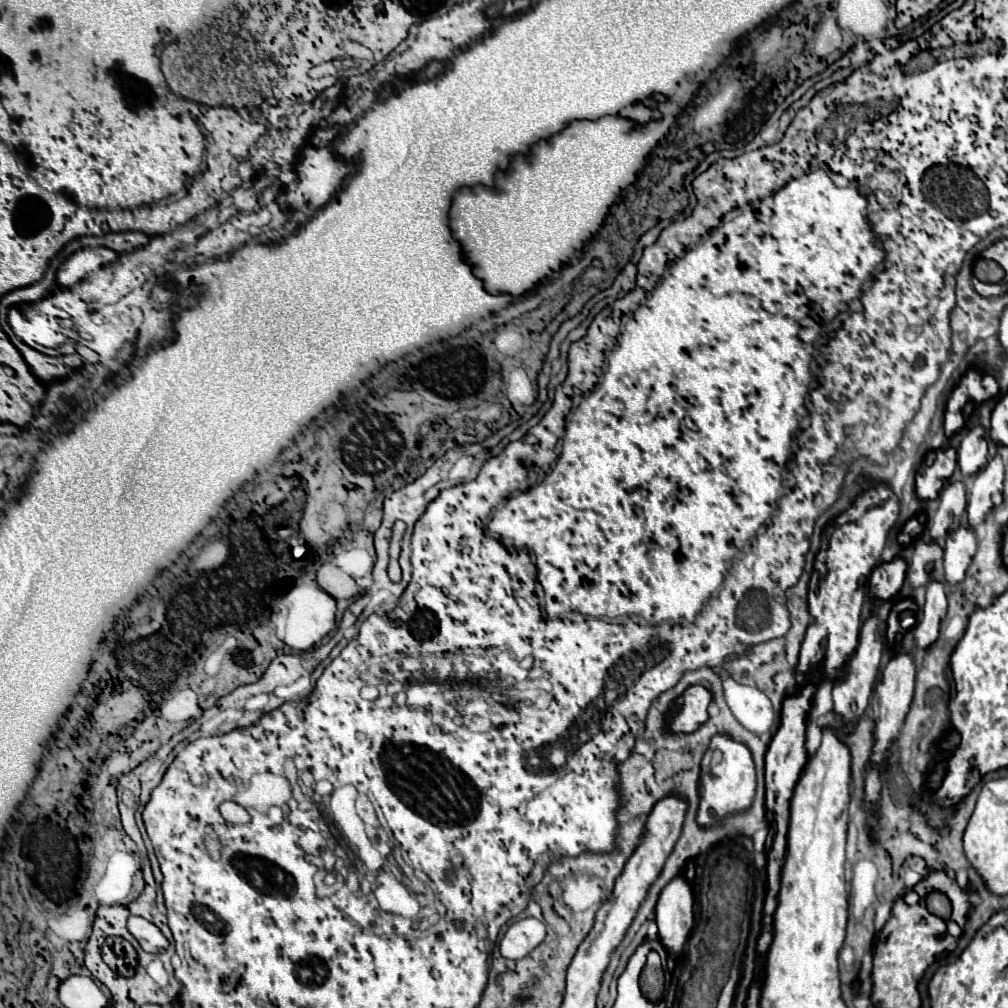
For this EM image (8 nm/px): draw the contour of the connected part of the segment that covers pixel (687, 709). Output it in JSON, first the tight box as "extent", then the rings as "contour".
{"extent":[669,686,711,732],"contour":[[[691,686],[685,690],[685,698],[681,698],[681,714],[669,720],[669,730],[673,732],[693,732],[707,718],[707,706],[711,704],[711,694],[703,686]]]}

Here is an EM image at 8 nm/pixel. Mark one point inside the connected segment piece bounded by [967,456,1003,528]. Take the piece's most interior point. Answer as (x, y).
(990, 482)

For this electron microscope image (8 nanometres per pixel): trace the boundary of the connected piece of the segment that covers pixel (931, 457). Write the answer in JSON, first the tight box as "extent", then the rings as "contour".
{"extent":[915,448,957,500],"contour":[[[953,448],[929,452],[917,470],[917,484],[915,484],[917,498],[935,500],[941,494],[945,482],[951,478],[955,464],[957,454]]]}

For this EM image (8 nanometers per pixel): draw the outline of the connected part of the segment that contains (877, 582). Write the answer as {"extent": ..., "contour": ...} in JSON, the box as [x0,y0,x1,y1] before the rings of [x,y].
{"extent":[869,558,905,600],"contour":[[[895,558],[873,570],[869,578],[869,598],[871,600],[893,600],[897,598],[905,580],[905,562]]]}

